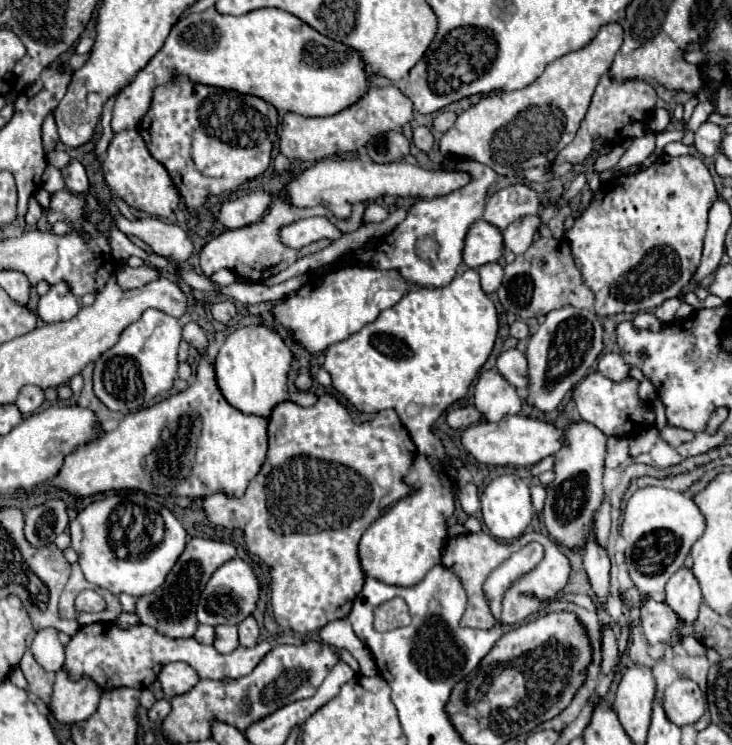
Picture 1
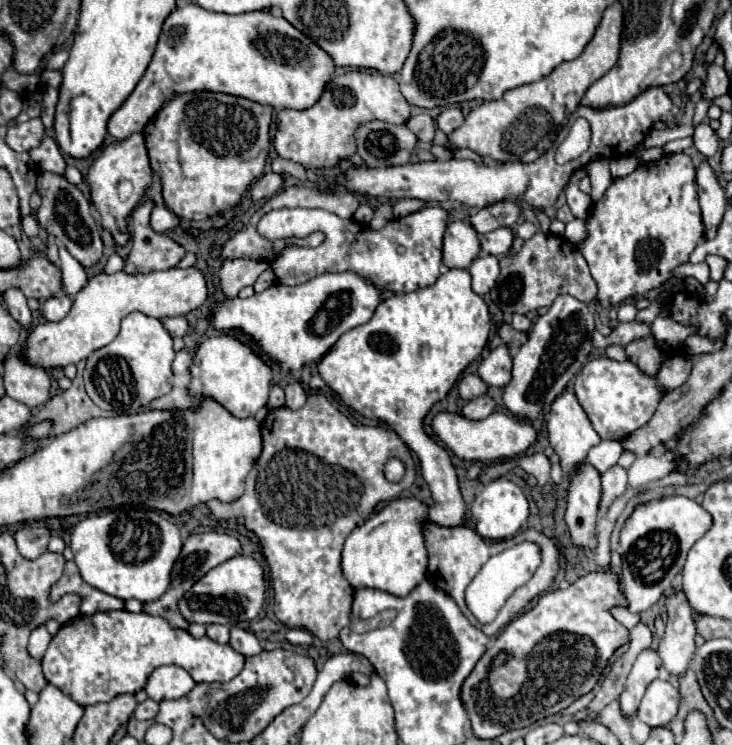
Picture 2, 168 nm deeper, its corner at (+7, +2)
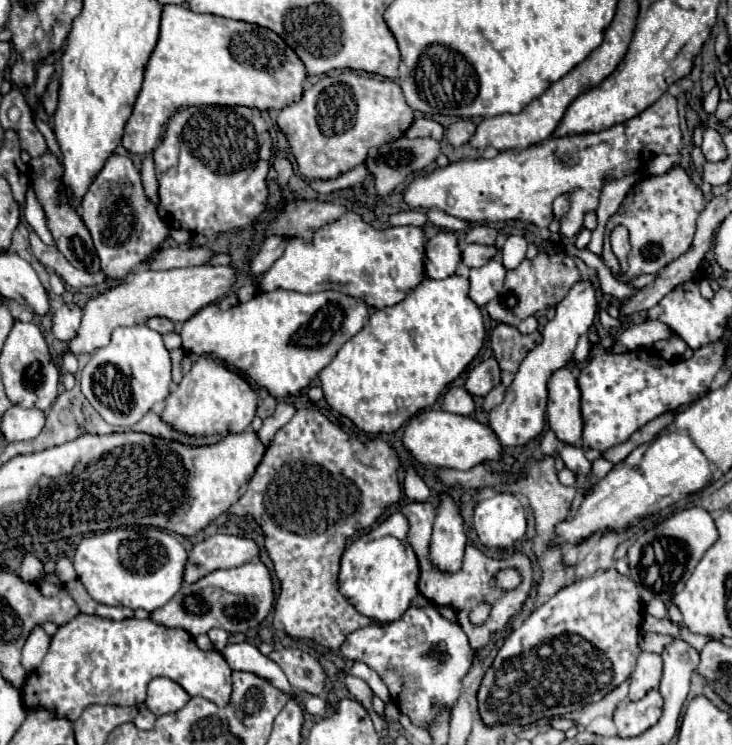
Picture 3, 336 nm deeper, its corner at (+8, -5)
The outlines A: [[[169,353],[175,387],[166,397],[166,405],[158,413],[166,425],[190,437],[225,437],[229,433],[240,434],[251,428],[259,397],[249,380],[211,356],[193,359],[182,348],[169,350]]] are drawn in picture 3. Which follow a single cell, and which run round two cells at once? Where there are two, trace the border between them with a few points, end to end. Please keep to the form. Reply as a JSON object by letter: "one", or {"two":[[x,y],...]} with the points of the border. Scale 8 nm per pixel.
{"A":{"two":[[194,359],[189,369],[176,385]]}}

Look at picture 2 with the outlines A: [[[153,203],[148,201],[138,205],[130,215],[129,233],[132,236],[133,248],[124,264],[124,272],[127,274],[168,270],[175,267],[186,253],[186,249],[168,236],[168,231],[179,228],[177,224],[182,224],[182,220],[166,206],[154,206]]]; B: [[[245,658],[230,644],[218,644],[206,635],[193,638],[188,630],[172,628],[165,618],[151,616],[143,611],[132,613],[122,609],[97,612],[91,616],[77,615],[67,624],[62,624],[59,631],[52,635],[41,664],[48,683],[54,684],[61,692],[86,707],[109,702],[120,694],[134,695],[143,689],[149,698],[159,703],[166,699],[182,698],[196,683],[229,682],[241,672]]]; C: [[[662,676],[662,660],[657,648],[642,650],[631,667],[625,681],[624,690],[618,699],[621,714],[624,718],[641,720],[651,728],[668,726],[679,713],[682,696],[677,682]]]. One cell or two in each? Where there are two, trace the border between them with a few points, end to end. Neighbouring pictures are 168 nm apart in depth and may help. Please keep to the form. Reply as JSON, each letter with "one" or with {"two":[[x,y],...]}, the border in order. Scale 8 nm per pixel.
{"A":{"two":[[154,206],[149,214],[149,225],[155,231],[167,234]]},"B":{"two":[[196,682],[180,665],[163,664],[159,665],[148,676],[144,688]]},"C":{"two":[[661,676],[658,676],[645,689],[636,709],[636,716]]}}

